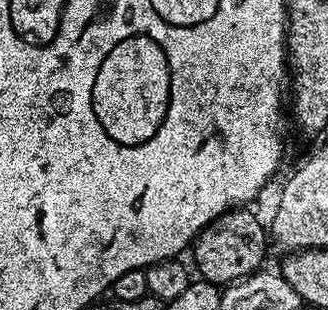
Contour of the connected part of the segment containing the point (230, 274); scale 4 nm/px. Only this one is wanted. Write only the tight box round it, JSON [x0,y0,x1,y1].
[192,207,270,286]

